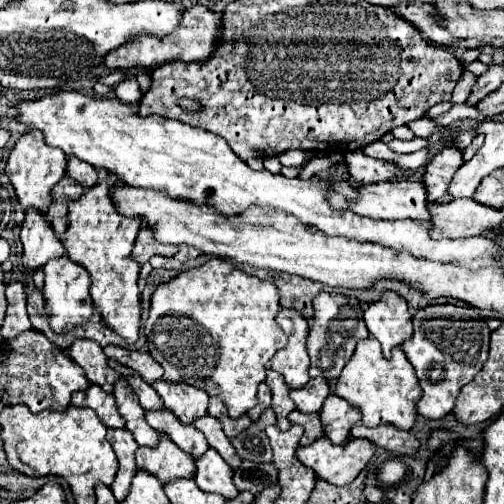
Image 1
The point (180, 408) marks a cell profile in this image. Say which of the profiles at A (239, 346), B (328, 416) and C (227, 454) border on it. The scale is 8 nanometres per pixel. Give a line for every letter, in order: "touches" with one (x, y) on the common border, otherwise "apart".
A: touches (187, 384)
B: apart
C: touches (198, 418)

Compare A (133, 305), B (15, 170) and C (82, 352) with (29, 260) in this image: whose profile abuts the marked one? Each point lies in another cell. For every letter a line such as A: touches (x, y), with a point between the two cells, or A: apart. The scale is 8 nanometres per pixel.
A: touches (63, 247)
B: touches (35, 210)
C: apart

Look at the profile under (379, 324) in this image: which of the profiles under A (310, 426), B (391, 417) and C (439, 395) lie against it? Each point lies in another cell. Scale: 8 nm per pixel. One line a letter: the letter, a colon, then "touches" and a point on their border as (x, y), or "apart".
A: apart
B: touches (380, 347)
C: touches (409, 338)

